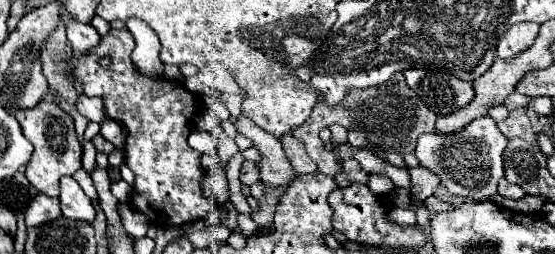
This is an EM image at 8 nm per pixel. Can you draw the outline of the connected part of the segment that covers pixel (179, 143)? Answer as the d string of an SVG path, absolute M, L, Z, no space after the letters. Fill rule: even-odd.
M111 30L111 34L101 38L101 44L95 50L91 50L79 62L71 60L67 68L71 70L75 80L83 82L83 94L103 96L107 118L111 118L111 120L115 120L115 122L119 122L119 124L123 124L127 128L125 164L135 174L133 198L131 198L133 208L139 210L141 214L145 214L153 224L183 226L183 224L201 220L201 218L207 216L209 210L217 208L217 204L203 196L205 168L203 168L203 164L199 168L201 154L187 144L187 136L191 134L189 120L193 120L193 116L197 114L197 100L183 86L175 86L169 80L155 80L155 78L149 78L149 76L143 76L141 72L137 72L137 68L131 62L133 48L135 48L135 40L133 40L129 30ZM103 56L113 58L111 68L101 68L99 66L99 58L103 58Z

